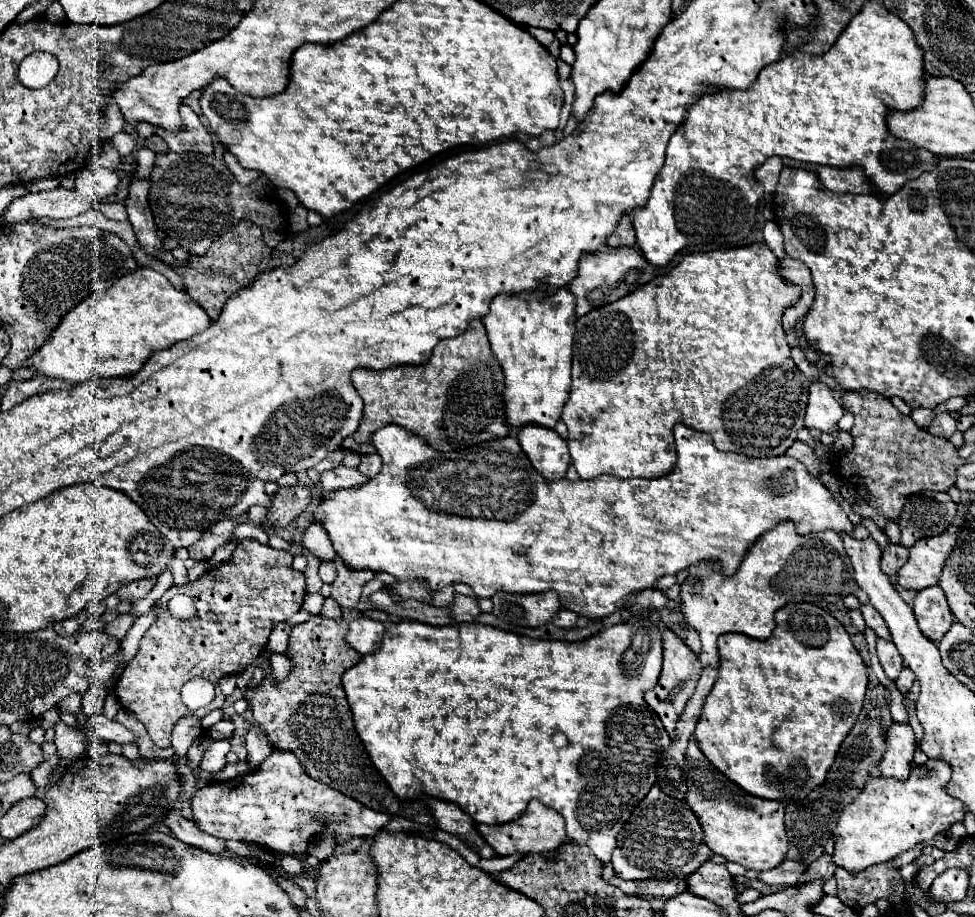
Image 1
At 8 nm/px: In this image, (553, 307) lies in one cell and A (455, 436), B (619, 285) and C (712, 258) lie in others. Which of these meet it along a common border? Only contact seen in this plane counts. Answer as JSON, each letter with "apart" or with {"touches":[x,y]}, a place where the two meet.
{"A":{"touches":[502,373]},"B":{"touches":[574,299]},"C":{"touches":[571,368]}}

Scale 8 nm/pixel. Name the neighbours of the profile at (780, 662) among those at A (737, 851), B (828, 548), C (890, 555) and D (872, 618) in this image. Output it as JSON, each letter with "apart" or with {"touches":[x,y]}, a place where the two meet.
{"A":{"touches":[730,779]},"B":{"touches":[772,630]},"C":"apart","D":"apart"}

